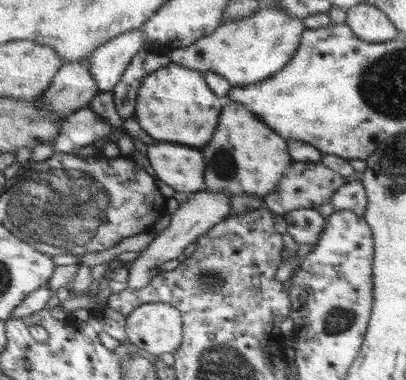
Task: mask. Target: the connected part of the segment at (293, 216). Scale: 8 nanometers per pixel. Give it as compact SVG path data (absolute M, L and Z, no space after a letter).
M302 208L291 211L284 216L287 223L287 232L298 243L309 243L314 247L318 244L322 230L326 228L327 219L324 219L316 209Z

